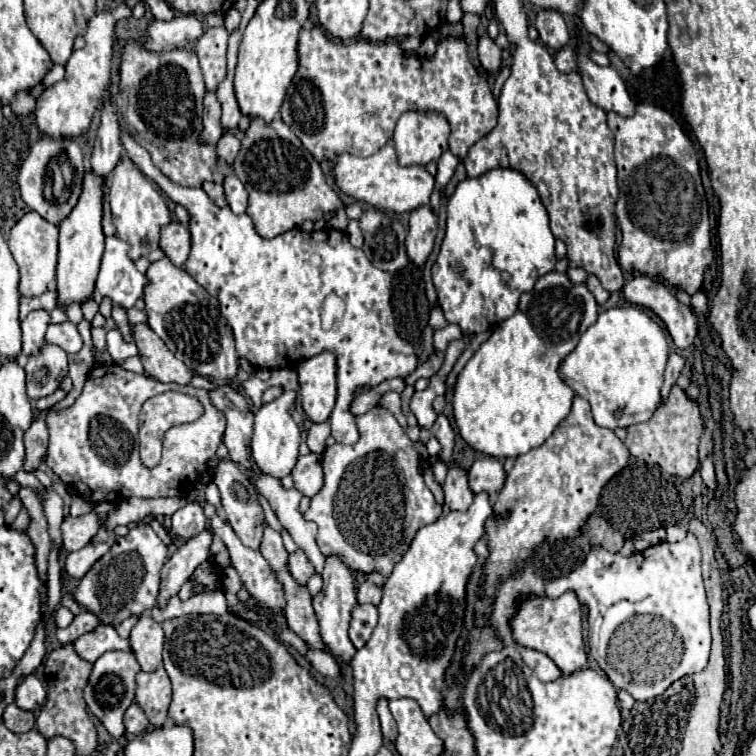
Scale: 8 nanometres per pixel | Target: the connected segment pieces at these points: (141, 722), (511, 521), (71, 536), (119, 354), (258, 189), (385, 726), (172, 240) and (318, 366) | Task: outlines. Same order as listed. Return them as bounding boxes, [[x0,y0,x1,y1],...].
[[123,703,149,735],[463,397,629,677],[61,505,99,551],[107,329,139,363],[233,119,343,237],[377,699,397,743],[161,219,191,267],[297,353,337,423]]

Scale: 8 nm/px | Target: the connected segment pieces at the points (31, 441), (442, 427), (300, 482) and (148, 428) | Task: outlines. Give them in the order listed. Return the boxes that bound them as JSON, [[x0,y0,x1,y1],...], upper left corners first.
[[23,411,49,473],[431,413,455,462],[291,453,323,497],[139,391,203,467]]

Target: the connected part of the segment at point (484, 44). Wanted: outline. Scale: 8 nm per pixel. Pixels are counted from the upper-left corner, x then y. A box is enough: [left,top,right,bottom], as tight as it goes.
[477,33,501,71]

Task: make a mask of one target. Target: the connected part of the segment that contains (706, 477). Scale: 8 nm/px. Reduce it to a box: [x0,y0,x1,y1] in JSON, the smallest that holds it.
[701,455,717,491]

